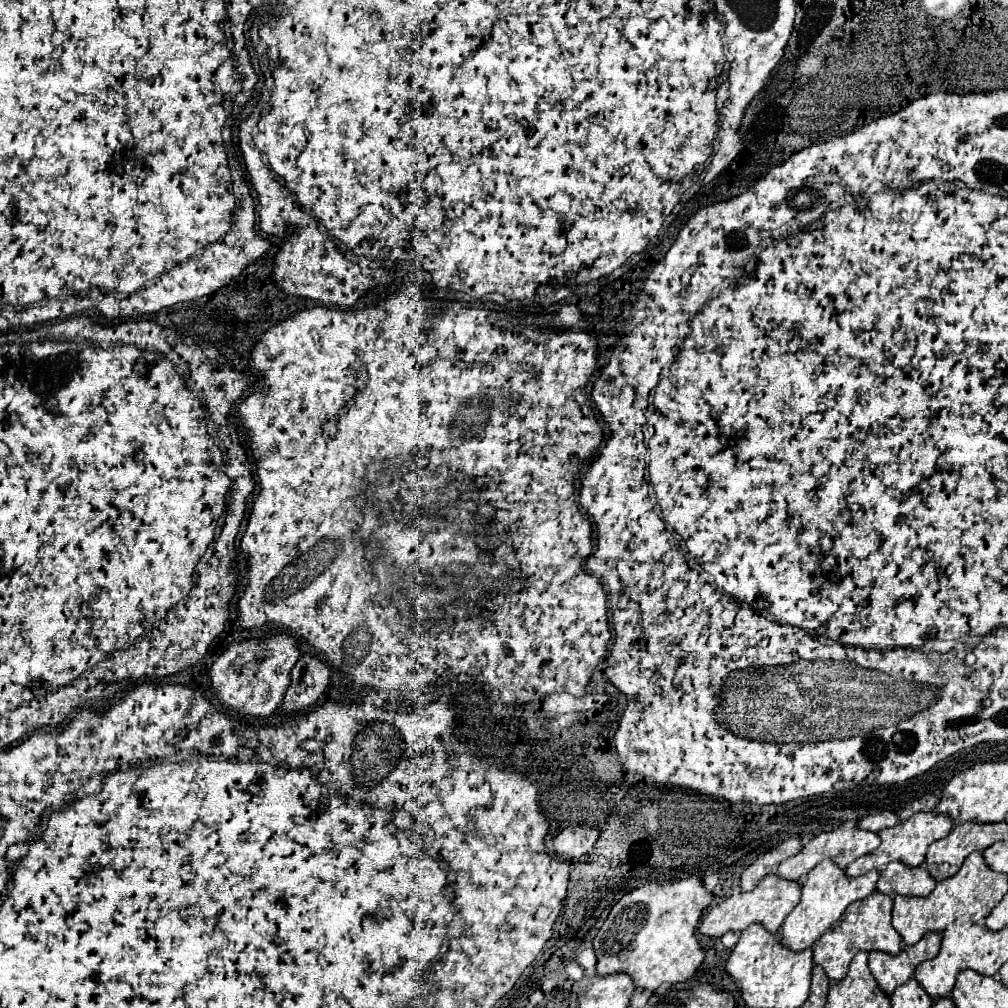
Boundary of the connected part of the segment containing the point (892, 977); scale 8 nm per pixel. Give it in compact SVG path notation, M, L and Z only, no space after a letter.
M928 932L920 942L904 946L904 950L898 956L874 950L868 956L870 972L874 974L880 988L886 994L892 994L892 990L896 990L900 984L904 984L908 978L914 976L914 970L920 962L930 960L938 954L940 942L942 938L938 932Z

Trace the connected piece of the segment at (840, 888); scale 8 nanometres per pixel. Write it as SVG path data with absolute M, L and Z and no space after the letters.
M824 860L812 872L808 872L804 884L802 884L802 898L800 904L792 910L790 916L786 916L782 924L782 944L794 950L810 948L846 910L848 904L862 900L876 892L876 882L880 878L880 870L870 870L860 878L848 878L846 870L840 868L834 860Z

